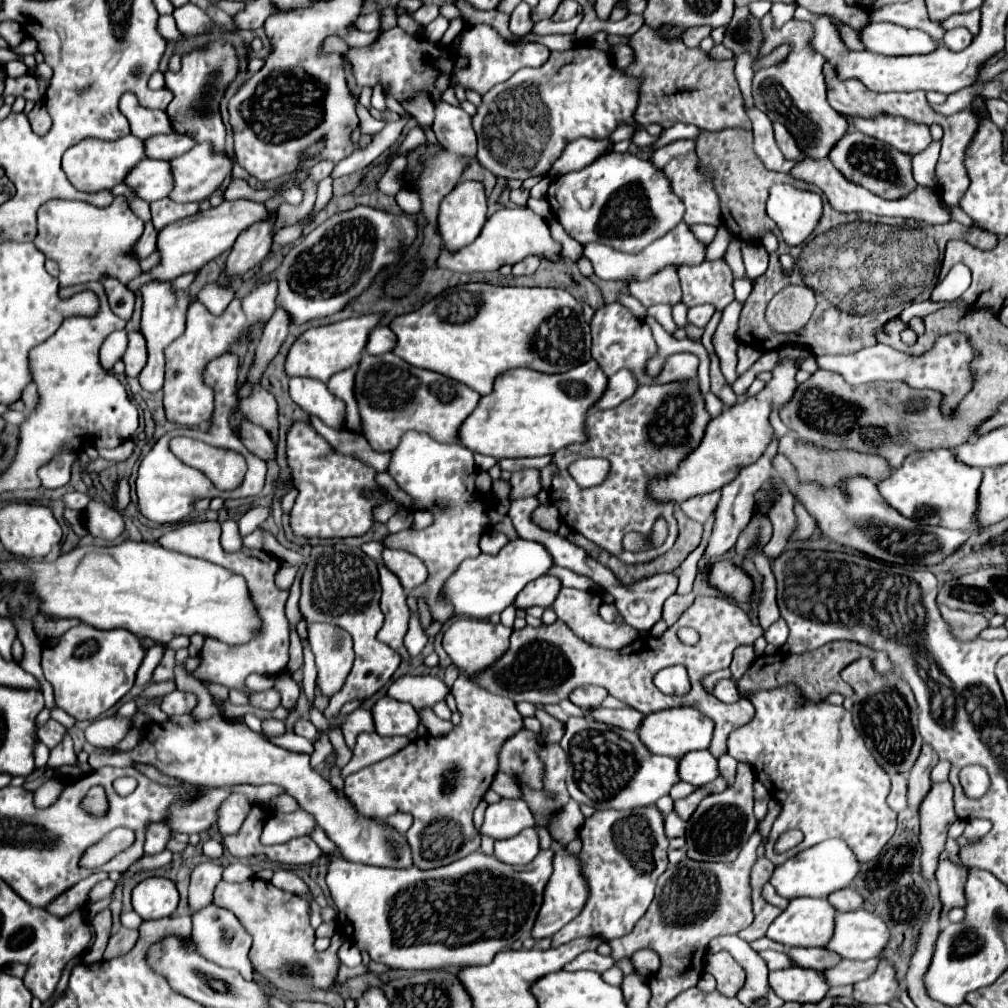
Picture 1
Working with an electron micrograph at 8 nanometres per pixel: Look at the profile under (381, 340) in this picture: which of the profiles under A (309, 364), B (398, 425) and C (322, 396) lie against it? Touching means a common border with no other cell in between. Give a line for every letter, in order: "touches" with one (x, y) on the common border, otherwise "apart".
A: touches (369, 337)
B: touches (378, 354)
C: apart

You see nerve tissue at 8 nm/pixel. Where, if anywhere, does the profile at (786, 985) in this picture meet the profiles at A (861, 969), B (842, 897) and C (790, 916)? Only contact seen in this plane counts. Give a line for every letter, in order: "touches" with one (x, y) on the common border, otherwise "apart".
A: touches (826, 979)
B: apart
C: apart

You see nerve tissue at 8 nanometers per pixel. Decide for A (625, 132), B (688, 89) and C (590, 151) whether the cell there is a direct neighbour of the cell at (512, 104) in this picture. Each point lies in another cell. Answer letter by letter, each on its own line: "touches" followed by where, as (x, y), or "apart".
A: touches (618, 125)
B: touches (638, 91)
C: touches (573, 141)

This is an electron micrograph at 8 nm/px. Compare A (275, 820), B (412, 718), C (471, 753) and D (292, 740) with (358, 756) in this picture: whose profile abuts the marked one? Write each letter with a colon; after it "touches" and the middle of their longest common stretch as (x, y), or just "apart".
A: apart
B: touches (390, 736)
C: touches (377, 761)
D: apart

